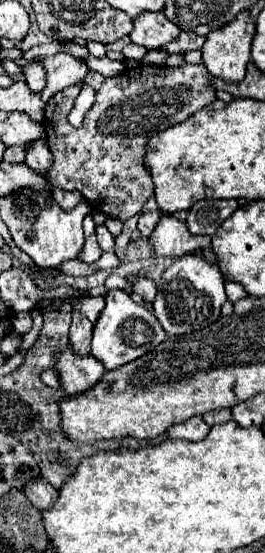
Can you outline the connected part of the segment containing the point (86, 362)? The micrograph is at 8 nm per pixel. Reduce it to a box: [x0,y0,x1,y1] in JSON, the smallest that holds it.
[54,345,104,395]

